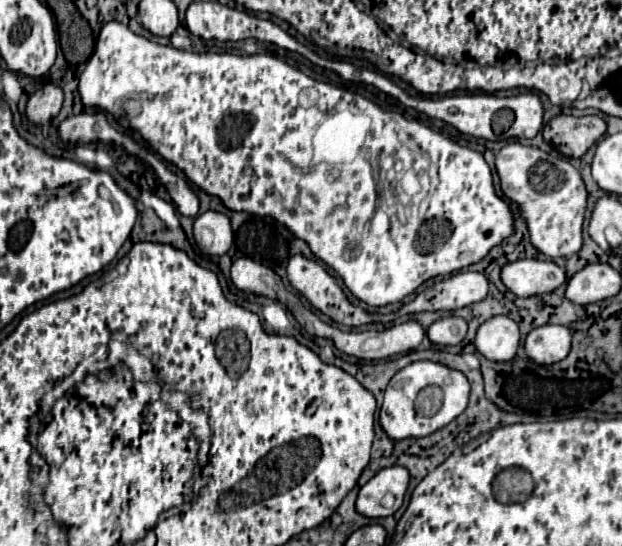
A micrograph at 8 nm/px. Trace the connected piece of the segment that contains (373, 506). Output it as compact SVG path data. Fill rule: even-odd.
M403 466L383 468L359 490L359 496L355 502L357 512L361 512L363 516L369 516L369 518L381 518L381 516L395 514L403 504L403 496L409 488L409 480L411 480L411 476L407 474L407 470L403 470ZM387 492L391 492L395 496L393 508L381 506L381 498Z

